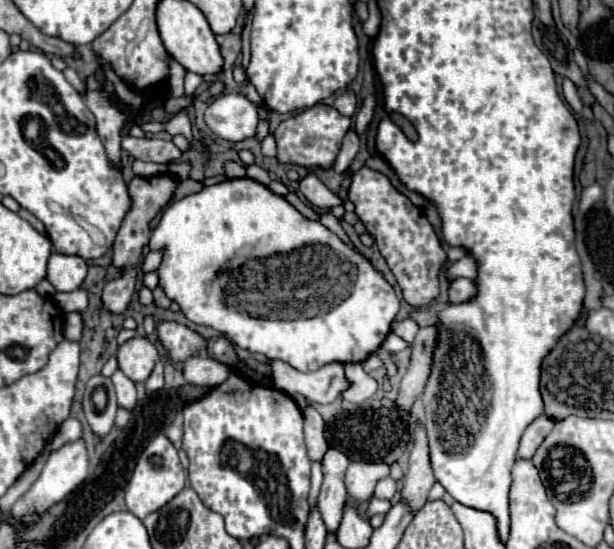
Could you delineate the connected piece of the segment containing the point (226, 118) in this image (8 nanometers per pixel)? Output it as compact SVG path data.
M221 95L207 107L205 123L221 139L243 141L255 137L259 113L245 95Z

